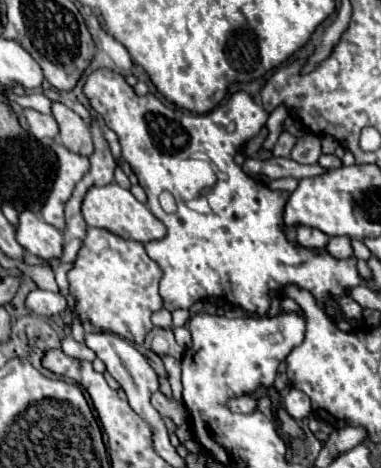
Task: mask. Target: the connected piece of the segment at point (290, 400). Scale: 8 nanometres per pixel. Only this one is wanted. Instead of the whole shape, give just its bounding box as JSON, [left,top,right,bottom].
[284,390,312,420]

